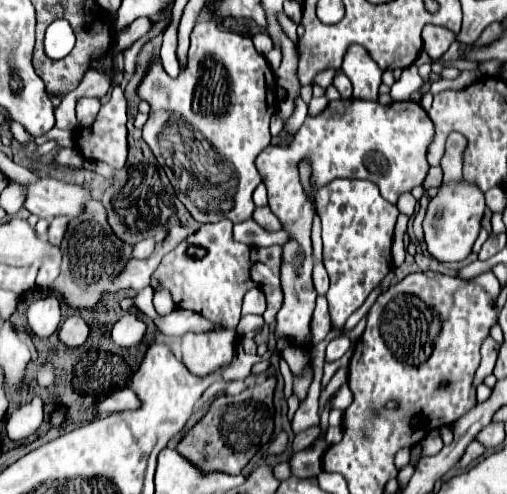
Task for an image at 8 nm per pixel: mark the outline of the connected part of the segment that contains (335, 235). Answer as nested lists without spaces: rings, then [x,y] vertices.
[[[335,179],[319,187],[315,191],[315,205],[323,223],[323,265],[331,279],[331,287],[325,295],[329,301],[331,327],[341,329],[345,321],[365,303],[369,293],[381,283],[381,279],[393,267],[391,243],[393,243],[393,229],[397,223],[399,209],[381,197],[375,183],[369,183],[363,179]]]

